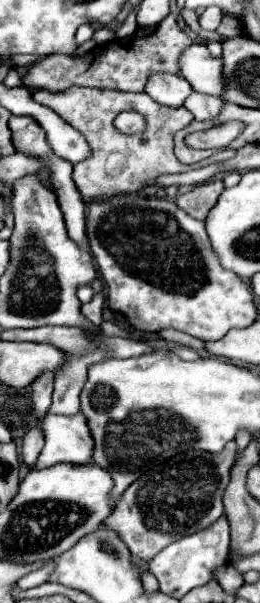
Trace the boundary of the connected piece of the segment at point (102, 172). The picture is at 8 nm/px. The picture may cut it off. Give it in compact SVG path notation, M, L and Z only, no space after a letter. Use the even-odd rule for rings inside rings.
M71 86L69 90L63 90L63 92L37 90L33 94L33 100L57 112L67 124L71 124L75 130L79 130L85 136L91 148L91 156L73 166L73 182L77 190L81 192L83 200L87 202L105 198L105 196L115 196L115 194L139 192L147 182L155 180L161 174L181 174L181 172L189 172L189 170L207 166L211 162L221 162L221 160L229 160L235 156L235 150L225 148L197 164L191 164L191 166L181 164L173 154L173 134L185 128L193 120L193 116L189 116L187 108L183 106L169 108L169 106L157 104L143 92L127 94L127 92L117 92L117 90ZM129 108L141 114L147 114L147 128L141 134L125 136L113 128L113 118L119 112L129 110Z

